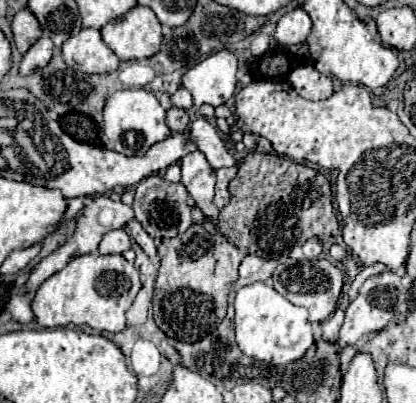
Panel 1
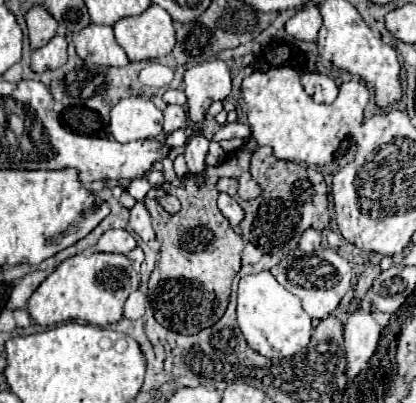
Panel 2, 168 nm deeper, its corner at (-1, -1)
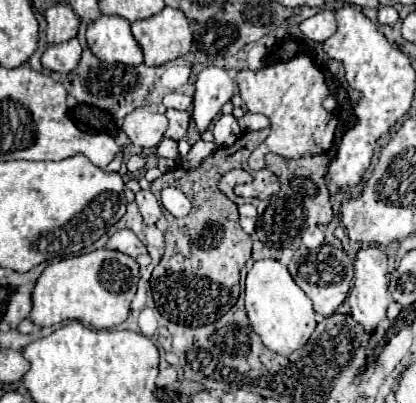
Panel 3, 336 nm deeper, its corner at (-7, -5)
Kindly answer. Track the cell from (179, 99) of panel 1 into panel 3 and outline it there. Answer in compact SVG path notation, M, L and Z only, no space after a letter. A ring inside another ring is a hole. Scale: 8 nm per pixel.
M168 93L166 97L164 97L164 101L162 101L166 107L172 107L172 109L178 109L178 111L186 111L186 109L190 109L190 105L192 105L192 99L190 97L186 97L184 93Z

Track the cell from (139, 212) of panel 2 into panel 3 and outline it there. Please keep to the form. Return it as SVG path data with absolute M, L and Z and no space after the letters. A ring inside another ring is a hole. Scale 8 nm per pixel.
M138 191L136 193L136 203L138 203L140 213L144 217L144 225L154 225L160 219L162 209L160 209L160 203L154 197L152 191Z

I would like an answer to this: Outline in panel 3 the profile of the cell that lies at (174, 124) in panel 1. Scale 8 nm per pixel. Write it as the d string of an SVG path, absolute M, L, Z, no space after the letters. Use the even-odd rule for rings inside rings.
M168 109L166 111L166 117L168 117L168 129L164 133L164 137L168 139L174 139L174 141L180 141L186 137L188 133L188 123L190 123L190 115L186 111L176 111L176 109Z

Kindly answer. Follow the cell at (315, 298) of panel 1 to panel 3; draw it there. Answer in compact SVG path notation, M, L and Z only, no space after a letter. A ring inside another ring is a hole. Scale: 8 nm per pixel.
M328 243L316 247L316 249L308 249L308 247L298 247L294 251L292 261L288 263L288 269L292 273L292 279L304 289L304 293L312 299L314 303L314 311L322 317L332 315L342 301L348 295L348 289L352 285L352 275L354 275L354 265L350 261L350 257L342 251L336 249Z

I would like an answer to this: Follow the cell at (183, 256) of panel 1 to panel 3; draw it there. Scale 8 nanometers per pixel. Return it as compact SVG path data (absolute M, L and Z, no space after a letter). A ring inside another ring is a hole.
M270 127L260 131L244 131L232 147L220 147L206 157L196 169L182 169L180 165L166 171L162 177L152 181L152 191L160 193L164 187L180 189L190 201L190 215L178 219L166 209L158 221L158 227L166 237L166 253L152 271L152 295L158 311L168 321L180 325L208 325L220 319L240 295L240 269L250 259L252 239L242 231L238 223L238 205L232 203L220 189L220 177L232 167L248 167L250 153L268 137Z

